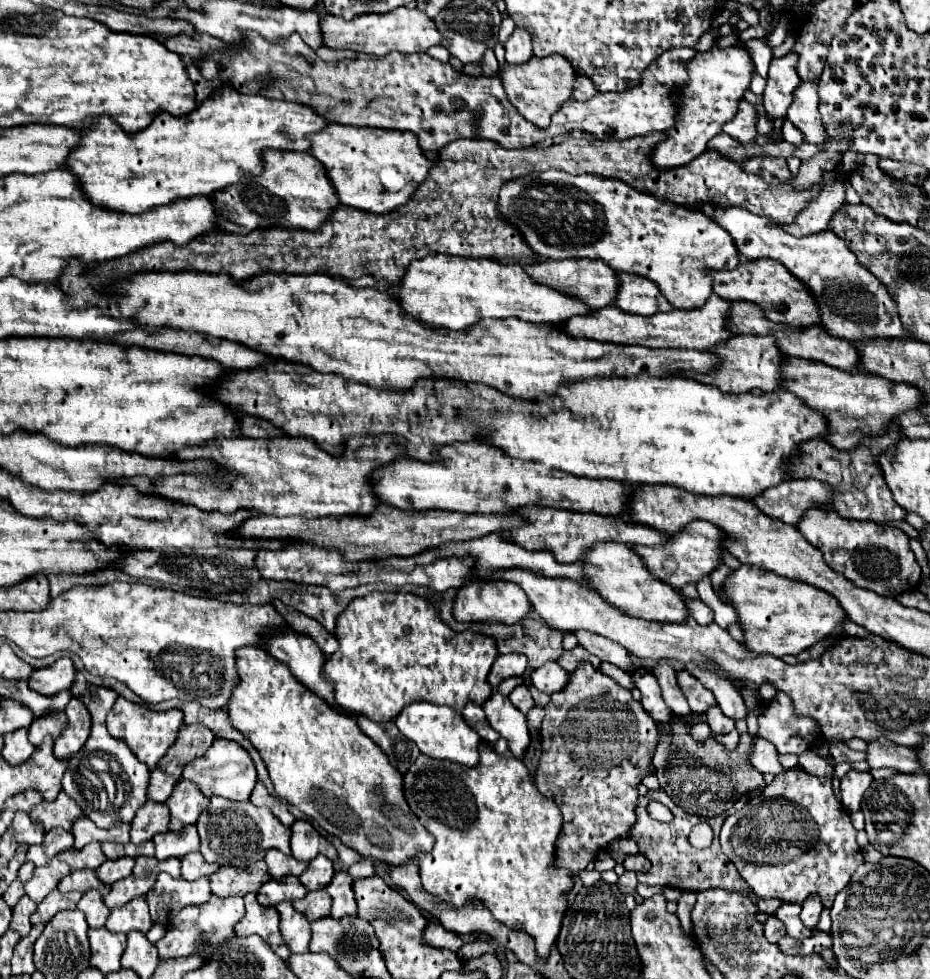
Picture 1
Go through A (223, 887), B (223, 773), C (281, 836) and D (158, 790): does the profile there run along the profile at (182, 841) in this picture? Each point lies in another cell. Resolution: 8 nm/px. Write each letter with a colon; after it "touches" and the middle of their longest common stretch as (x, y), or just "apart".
A: apart
B: apart
C: touches (198, 837)
D: apart

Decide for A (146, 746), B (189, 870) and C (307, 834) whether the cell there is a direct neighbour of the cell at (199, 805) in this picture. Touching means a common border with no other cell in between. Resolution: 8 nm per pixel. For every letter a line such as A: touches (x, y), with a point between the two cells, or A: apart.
A: apart
B: apart
C: apart

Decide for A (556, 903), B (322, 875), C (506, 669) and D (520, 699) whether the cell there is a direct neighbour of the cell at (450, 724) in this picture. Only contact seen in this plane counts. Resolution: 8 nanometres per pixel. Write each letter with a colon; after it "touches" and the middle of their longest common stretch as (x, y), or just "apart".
A: touches (455, 761)
B: apart
C: apart
D: apart

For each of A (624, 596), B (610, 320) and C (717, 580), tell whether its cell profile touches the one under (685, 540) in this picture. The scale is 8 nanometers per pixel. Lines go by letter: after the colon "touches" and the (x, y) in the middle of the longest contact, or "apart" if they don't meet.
A: touches (649, 571)
B: apart
C: touches (715, 568)

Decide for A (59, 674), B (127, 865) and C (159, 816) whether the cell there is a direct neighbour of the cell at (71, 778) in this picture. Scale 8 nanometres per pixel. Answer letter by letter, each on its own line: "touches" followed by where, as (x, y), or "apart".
A: touches (73, 681)
B: apart
C: touches (138, 809)

